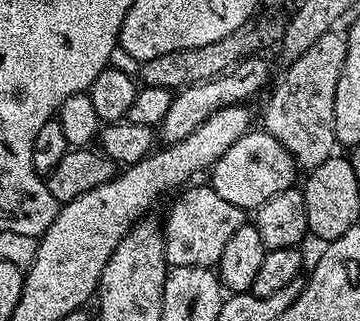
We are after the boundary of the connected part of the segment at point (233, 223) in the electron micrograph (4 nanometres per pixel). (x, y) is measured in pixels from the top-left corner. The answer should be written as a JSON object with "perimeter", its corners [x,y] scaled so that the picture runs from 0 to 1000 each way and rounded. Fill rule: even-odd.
{"perimeter":[[[581,579],[564,586],[519,583],[497,595],[472,648],[472,664],[456,673],[456,732],[461,738],[461,816],[472,835],[544,829],[547,835],[594,835],[611,816],[611,791],[622,791],[631,754],[644,729],[686,695],[686,651],[644,642],[600,592]]]}

